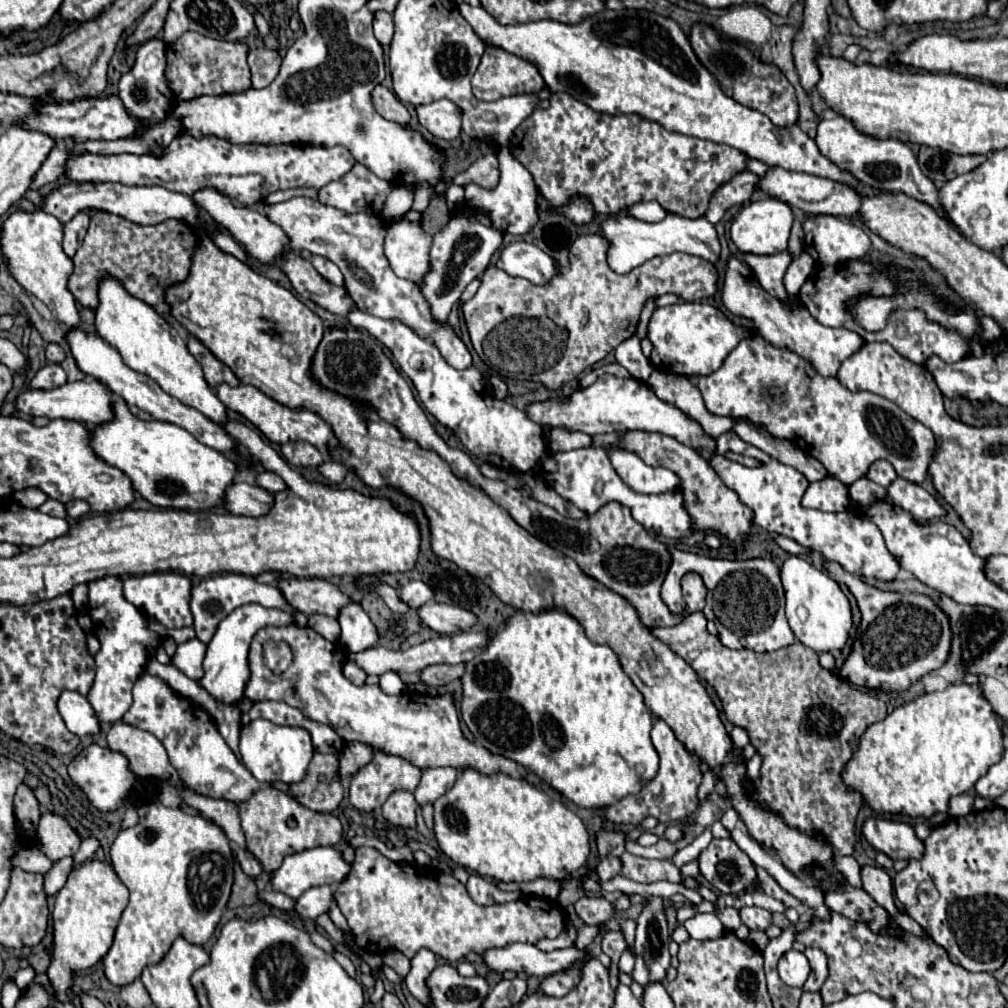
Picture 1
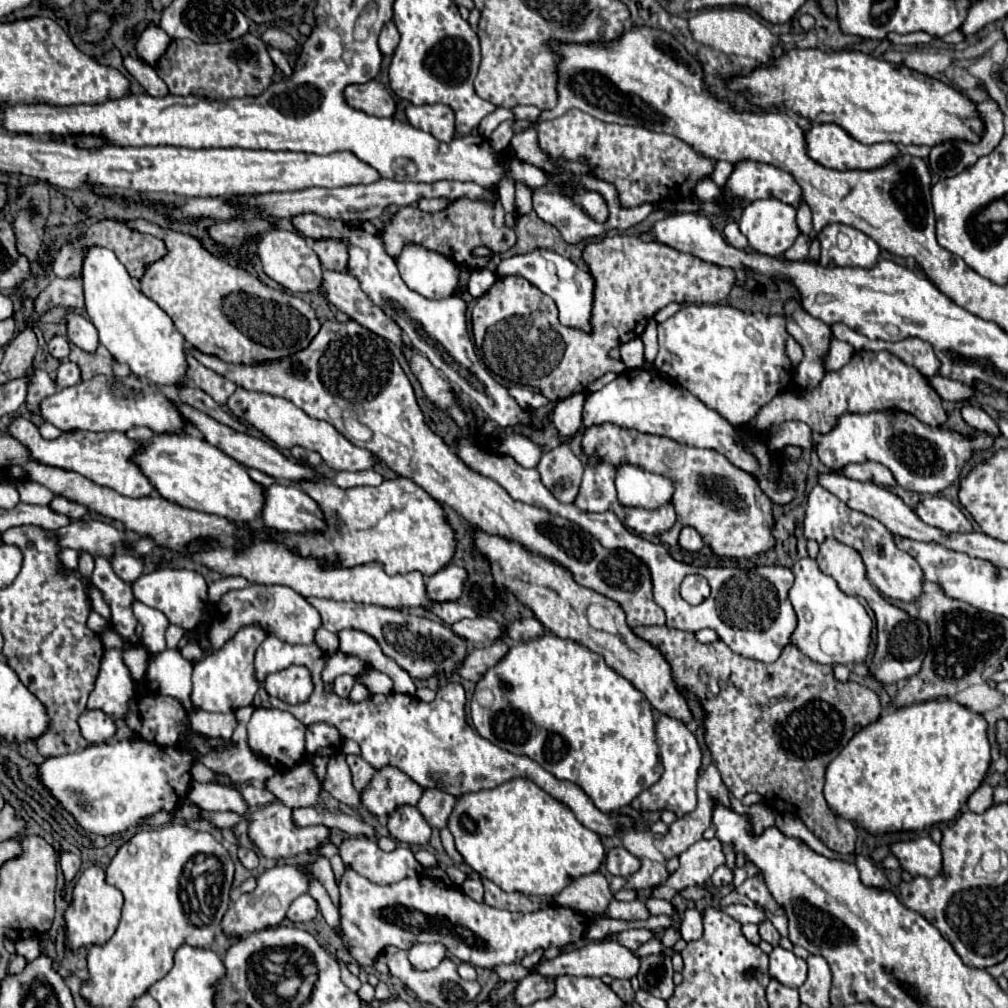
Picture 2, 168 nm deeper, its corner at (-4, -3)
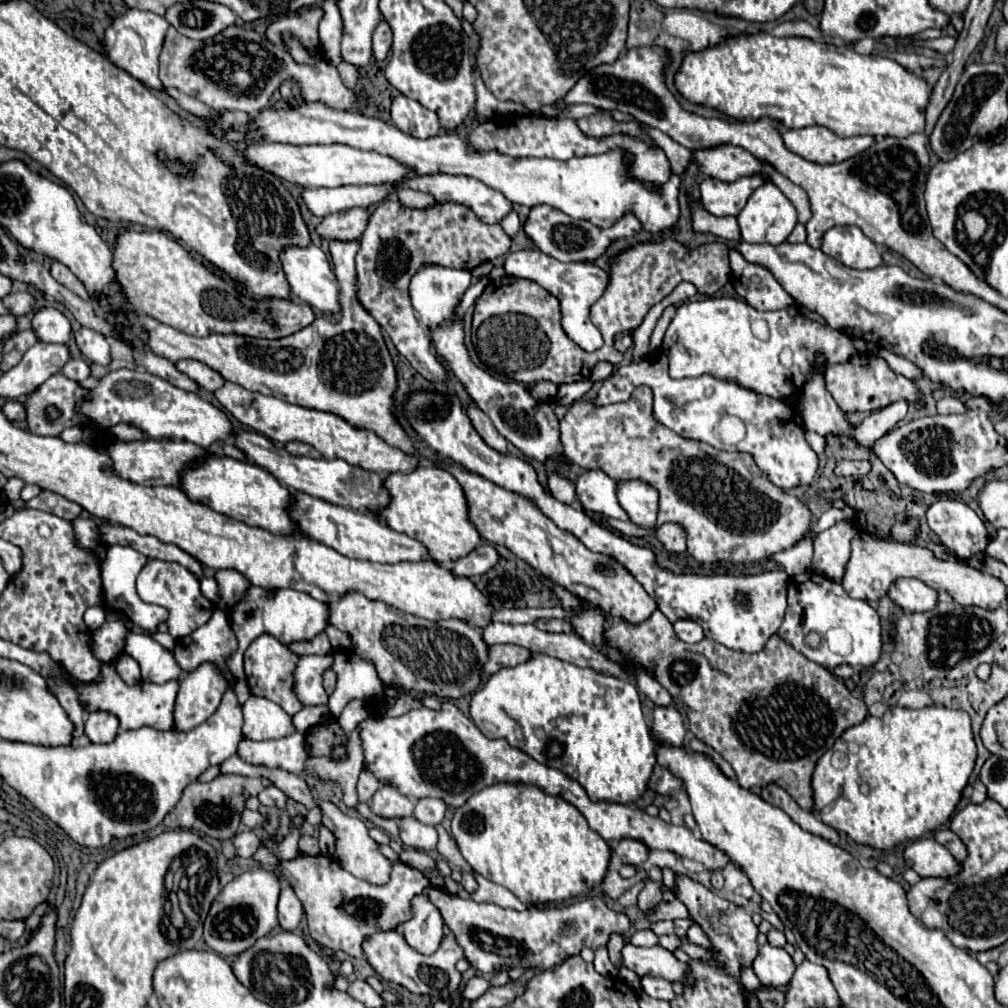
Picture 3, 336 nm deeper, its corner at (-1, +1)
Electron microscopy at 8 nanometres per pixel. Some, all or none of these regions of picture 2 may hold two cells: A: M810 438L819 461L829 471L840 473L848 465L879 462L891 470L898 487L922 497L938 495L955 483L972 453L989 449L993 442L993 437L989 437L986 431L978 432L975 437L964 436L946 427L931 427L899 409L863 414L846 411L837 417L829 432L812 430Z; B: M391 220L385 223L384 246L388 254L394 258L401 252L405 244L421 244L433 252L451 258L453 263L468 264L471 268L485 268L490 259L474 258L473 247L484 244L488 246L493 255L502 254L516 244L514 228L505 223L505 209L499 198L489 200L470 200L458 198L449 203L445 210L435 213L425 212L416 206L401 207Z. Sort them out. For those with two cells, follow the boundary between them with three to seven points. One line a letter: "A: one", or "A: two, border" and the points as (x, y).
A: one
B: one

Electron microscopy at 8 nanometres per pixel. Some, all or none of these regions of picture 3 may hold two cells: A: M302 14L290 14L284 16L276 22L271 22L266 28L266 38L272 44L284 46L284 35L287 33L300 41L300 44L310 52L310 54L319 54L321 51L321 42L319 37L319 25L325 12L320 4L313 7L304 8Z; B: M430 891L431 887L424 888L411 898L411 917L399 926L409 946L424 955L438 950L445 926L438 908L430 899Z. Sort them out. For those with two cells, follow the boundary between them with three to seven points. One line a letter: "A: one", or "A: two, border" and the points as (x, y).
A: one
B: one

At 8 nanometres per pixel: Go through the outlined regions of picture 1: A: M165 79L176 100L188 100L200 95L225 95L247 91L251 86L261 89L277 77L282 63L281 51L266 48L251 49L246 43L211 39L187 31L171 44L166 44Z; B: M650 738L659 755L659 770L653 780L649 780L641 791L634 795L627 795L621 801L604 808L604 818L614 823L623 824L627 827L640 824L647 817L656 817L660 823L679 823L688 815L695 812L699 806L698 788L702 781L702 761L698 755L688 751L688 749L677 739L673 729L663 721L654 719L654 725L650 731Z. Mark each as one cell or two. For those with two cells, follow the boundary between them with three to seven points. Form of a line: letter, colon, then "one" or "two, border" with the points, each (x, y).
A: two, border (251, 49), (247, 54), (247, 63), (252, 85)
B: one

